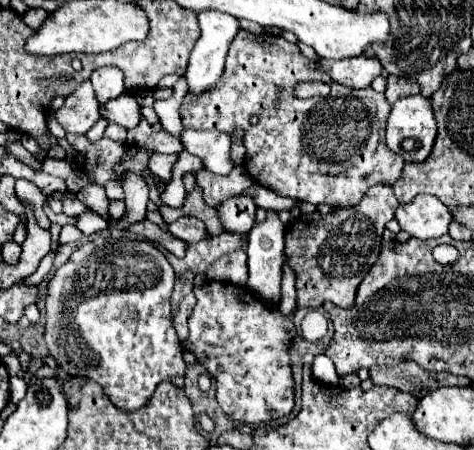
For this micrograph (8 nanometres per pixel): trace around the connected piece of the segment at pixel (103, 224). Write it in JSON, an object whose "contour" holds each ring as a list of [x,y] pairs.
{"contour":[[[86,210],[77,216],[76,226],[85,236],[91,236],[97,231],[108,228],[108,223],[95,212]]]}

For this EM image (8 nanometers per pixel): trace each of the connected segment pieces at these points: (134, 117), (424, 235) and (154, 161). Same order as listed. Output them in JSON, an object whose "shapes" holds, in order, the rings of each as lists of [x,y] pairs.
{"shapes":[[[[121,94],[119,98],[113,98],[111,102],[107,102],[107,106],[101,108],[101,116],[107,118],[107,120],[117,122],[125,130],[131,130],[131,128],[139,126],[141,106],[133,96]]],[[[419,194],[413,202],[401,204],[395,212],[401,230],[411,238],[433,240],[449,230],[451,212],[431,194]]],[[[153,154],[149,158],[149,168],[151,172],[163,182],[167,184],[171,180],[171,166],[173,162],[177,160],[177,154],[171,154],[171,156],[165,156],[165,154]]]]}

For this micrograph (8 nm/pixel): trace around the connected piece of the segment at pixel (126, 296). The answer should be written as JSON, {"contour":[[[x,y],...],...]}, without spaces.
{"contour":[[[93,236],[89,242],[77,248],[69,262],[63,264],[49,280],[45,342],[51,356],[67,374],[93,378],[109,394],[115,406],[123,410],[143,406],[159,382],[185,374],[183,348],[171,322],[169,300],[173,284],[173,268],[153,244],[129,238]]]}

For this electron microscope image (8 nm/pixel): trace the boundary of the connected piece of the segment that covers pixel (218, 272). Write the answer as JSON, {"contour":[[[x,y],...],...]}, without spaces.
{"contour":[[[235,250],[231,254],[221,256],[207,270],[209,280],[229,280],[229,282],[235,282],[235,284],[245,284],[247,276],[249,274],[247,274],[247,254],[245,254],[245,250]]]}

